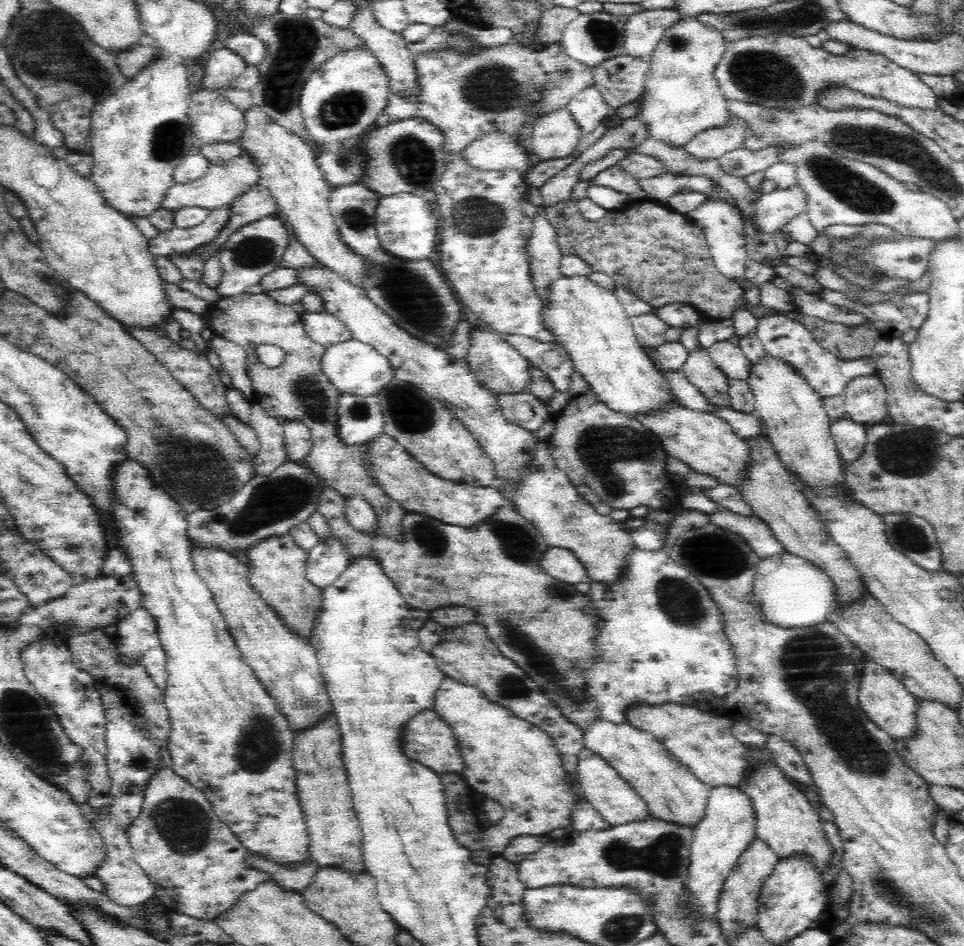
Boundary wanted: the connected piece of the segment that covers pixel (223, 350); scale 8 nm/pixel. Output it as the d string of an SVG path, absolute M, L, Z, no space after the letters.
M215 336L210 340L212 350L218 354L223 371L231 376L231 386L248 400L254 401L254 390L247 375L248 351L231 340Z

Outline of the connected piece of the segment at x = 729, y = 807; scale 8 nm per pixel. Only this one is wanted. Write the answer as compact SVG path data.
M724 783L709 790L706 816L694 832L692 844L692 864L690 864L689 886L693 890L694 901L702 908L697 916L708 913L715 920L717 894L722 890L723 882L730 876L732 869L744 852L748 852L758 840L758 809L752 795L742 787Z

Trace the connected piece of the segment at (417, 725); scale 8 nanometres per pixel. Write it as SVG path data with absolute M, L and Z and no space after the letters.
M436 709L428 710L414 718L406 730L404 730L405 750L407 755L427 767L435 770L439 774L458 774L463 778L466 770L466 761L464 761L463 748L461 748L460 739L454 733L452 723L446 721Z

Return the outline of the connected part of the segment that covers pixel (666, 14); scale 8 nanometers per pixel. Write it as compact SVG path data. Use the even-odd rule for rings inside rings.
M672 8L645 10L629 16L625 24L625 54L650 59L668 28L678 22Z

